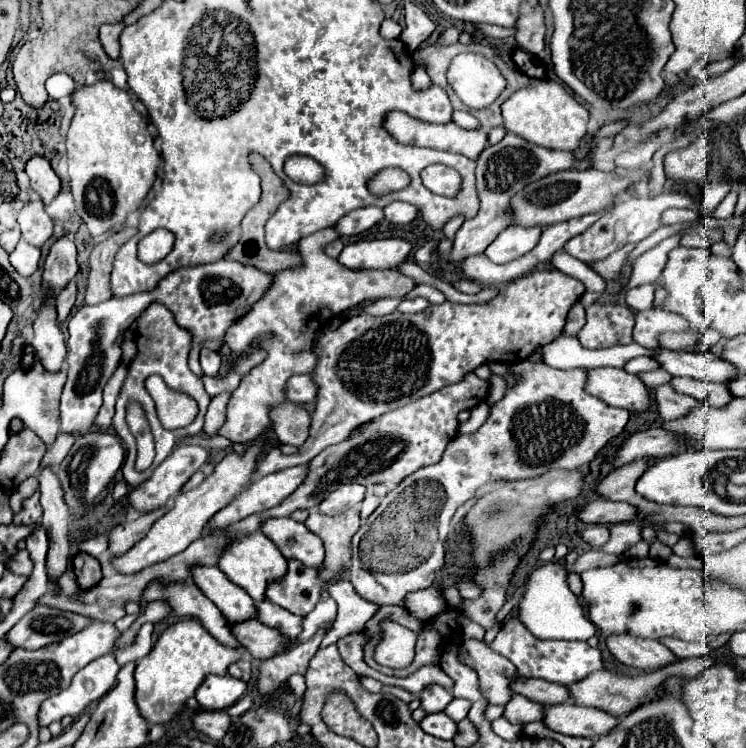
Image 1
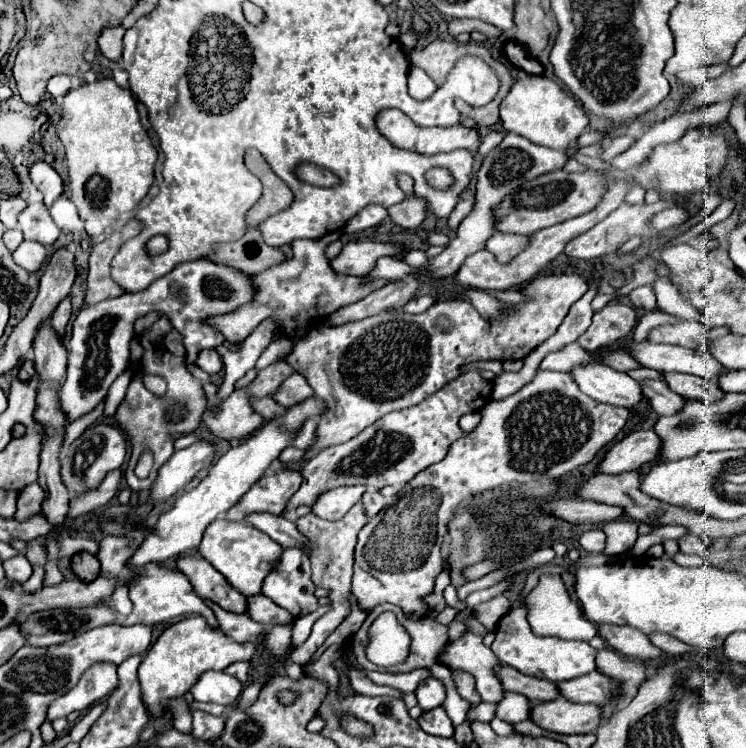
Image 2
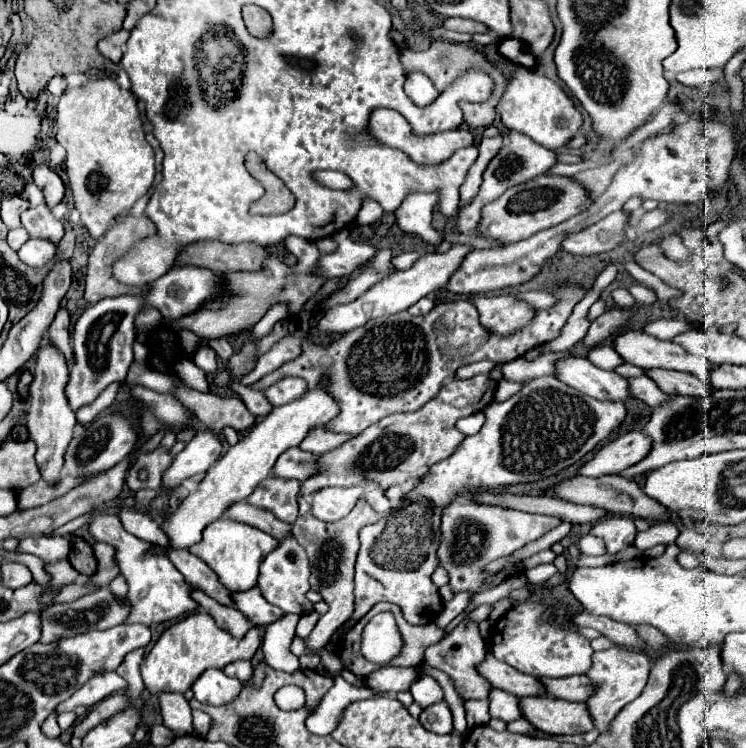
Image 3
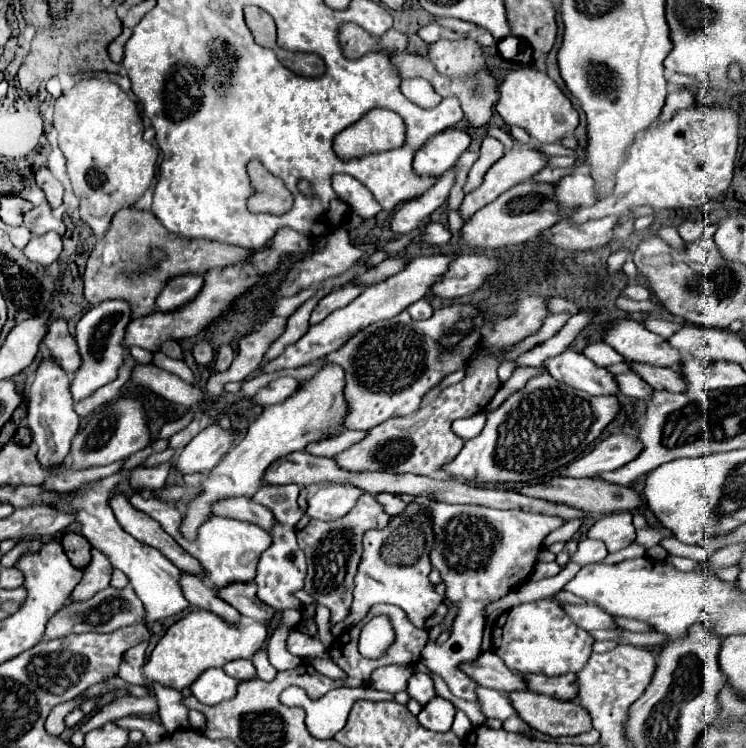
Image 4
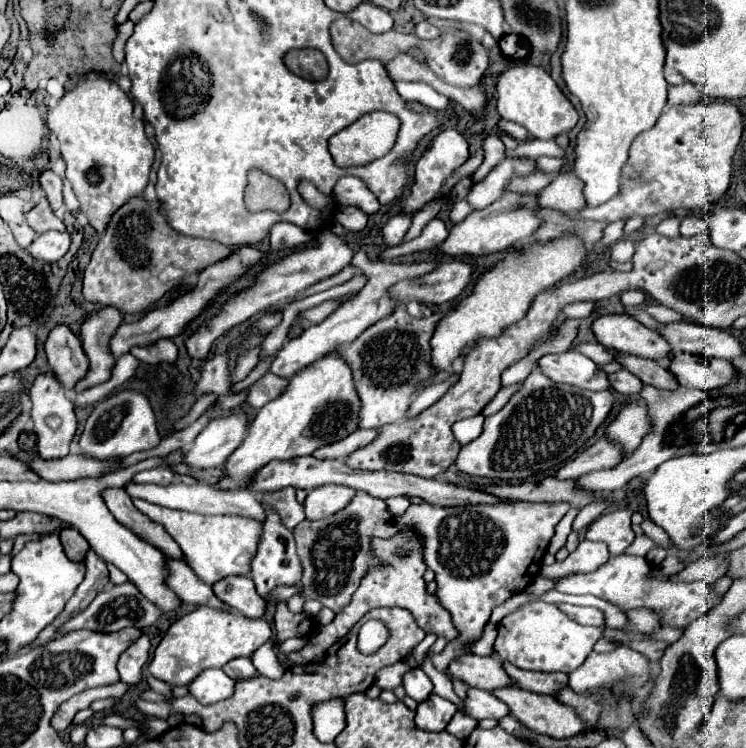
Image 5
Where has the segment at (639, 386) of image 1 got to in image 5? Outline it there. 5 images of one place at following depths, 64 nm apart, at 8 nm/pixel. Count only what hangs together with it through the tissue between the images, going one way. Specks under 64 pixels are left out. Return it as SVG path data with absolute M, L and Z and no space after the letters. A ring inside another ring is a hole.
M572 350L542 356L538 360L538 368L544 376L548 376L554 382L564 382L594 392L610 388L606 372L602 372L590 358Z

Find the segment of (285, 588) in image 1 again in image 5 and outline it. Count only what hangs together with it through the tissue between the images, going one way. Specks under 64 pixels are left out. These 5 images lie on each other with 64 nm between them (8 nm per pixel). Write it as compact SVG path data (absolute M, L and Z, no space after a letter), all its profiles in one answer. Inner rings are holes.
M264 504L266 508L266 520L262 524L262 534L260 534L260 544L256 550L256 556L252 558L252 580L256 584L256 590L262 598L268 598L270 590L278 584L288 584L288 586L296 586L300 584L300 576L302 576L302 566L300 560L296 556L296 548L294 548L294 536L290 530L284 528L280 516L272 510L272 506Z

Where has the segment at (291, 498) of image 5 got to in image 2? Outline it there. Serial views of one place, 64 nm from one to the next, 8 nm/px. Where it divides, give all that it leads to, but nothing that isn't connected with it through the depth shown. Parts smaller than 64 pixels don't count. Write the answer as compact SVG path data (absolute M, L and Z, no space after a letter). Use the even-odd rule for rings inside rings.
M276 472L272 476L262 476L244 498L232 506L226 514L228 520L242 520L250 512L270 512L276 516L286 514L288 500L300 488L302 476L298 472Z

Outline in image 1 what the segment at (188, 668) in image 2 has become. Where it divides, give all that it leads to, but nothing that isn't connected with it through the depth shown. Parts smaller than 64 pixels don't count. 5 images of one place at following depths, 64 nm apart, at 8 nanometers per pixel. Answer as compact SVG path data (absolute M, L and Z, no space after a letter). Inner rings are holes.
M178 620L166 632L162 632L152 652L136 666L136 704L142 716L154 724L168 722L178 714L184 702L194 696L194 690L200 686L206 674L226 674L228 666L246 654L248 650L244 648L228 648L220 644L214 636L210 636L200 620Z

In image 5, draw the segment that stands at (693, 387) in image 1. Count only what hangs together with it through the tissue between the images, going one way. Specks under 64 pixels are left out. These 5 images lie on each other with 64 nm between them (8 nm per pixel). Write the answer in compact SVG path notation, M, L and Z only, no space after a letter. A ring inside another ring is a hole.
M616 352L616 362L620 366L624 366L628 372L632 372L634 376L638 376L644 384L650 384L654 388L674 390L678 386L674 376L660 362L644 360L644 358L638 358L638 356L628 356L628 354L622 354L622 352Z

